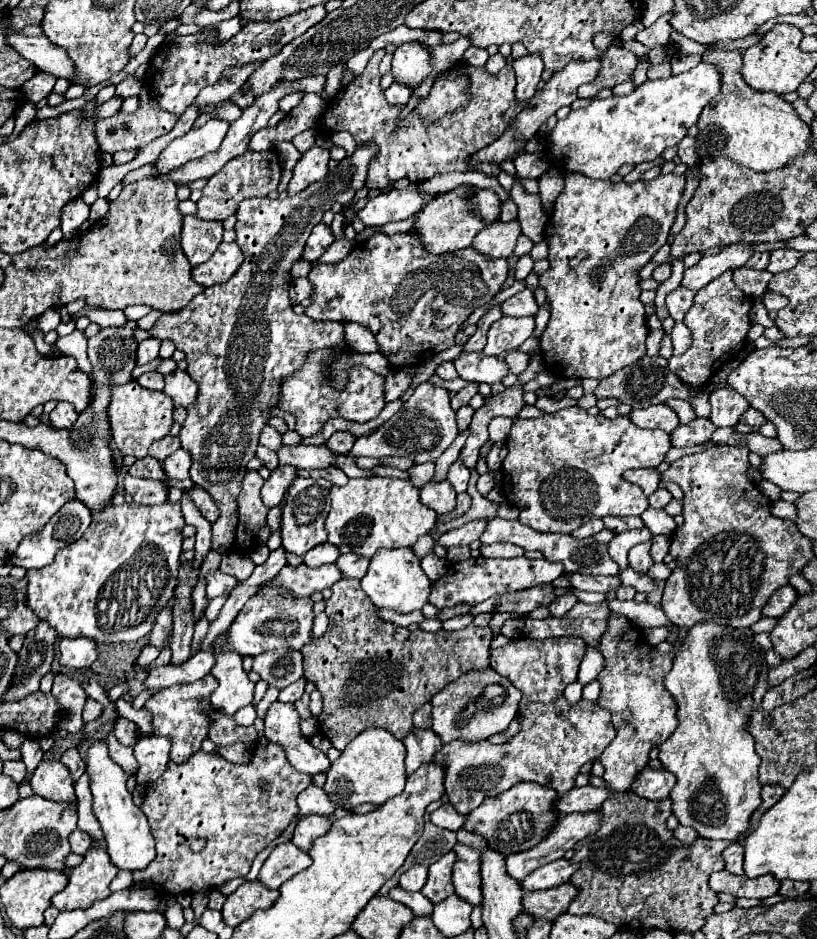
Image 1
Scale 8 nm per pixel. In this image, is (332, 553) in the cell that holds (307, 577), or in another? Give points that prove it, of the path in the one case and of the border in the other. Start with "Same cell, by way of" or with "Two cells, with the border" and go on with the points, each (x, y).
Two cells, with the border (303, 563), (310, 568), (319, 568), (322, 567), (324, 564), (336, 563)

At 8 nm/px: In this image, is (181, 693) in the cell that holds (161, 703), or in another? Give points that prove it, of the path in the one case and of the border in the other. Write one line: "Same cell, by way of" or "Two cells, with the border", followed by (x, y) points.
Same cell, by way of (170, 699)

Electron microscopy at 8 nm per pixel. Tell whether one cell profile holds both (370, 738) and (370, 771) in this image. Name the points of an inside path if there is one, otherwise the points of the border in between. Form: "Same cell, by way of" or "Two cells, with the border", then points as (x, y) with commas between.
Same cell, by way of (367, 755)

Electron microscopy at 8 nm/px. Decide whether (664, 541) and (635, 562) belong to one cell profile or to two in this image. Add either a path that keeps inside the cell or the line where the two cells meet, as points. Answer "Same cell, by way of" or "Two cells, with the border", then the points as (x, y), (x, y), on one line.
Two cells, with the border (651, 540), (652, 545), (650, 548), (650, 554), (652, 560), (654, 560), (654, 563)

